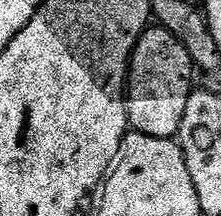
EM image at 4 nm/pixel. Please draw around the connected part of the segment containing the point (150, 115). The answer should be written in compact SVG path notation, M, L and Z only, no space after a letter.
M160 25L150 26L137 39L127 76L130 128L144 135L173 139L183 125L187 101L195 90L193 59L183 45Z

